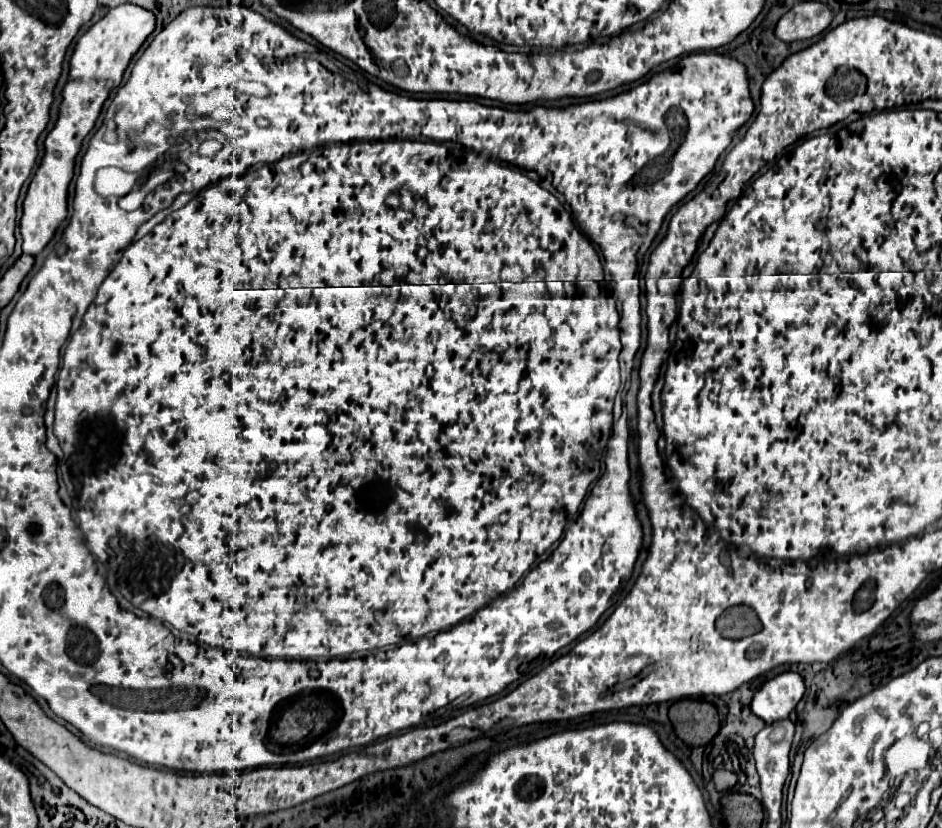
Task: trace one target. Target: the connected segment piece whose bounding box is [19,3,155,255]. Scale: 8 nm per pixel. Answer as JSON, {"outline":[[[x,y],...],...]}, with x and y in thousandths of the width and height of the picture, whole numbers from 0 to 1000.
{"outline":[[[133,4],[133,6],[126,6],[126,8],[118,11],[107,25],[103,25],[99,33],[94,33],[84,45],[84,50],[82,50],[82,54],[77,59],[75,74],[73,74],[73,98],[65,110],[67,122],[63,127],[61,149],[52,158],[52,163],[48,168],[48,187],[46,187],[46,192],[41,197],[41,204],[35,211],[35,219],[31,221],[31,228],[29,228],[29,236],[27,236],[27,243],[24,243],[24,260],[22,260],[22,269],[20,269],[22,286],[24,286],[24,306],[39,308],[41,303],[46,303],[46,298],[54,291],[54,286],[58,284],[65,267],[71,262],[71,226],[73,226],[73,221],[77,216],[77,199],[80,199],[80,190],[82,190],[82,185],[86,180],[86,170],[99,156],[99,151],[101,151],[101,146],[103,146],[103,141],[107,136],[107,129],[109,129],[111,120],[116,117],[116,107],[120,107],[120,105],[124,105],[128,100],[128,91],[135,83],[139,69],[152,54],[156,42],[162,40],[162,35],[165,35],[165,21],[156,11],[145,8],[141,4]]]}

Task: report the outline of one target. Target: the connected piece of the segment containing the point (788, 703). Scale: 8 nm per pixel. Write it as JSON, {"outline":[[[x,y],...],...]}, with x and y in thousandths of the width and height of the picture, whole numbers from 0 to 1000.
{"outline":[[[829,813],[816,820],[799,842],[797,859],[814,876],[835,868],[855,837],[855,825],[846,813]]]}

